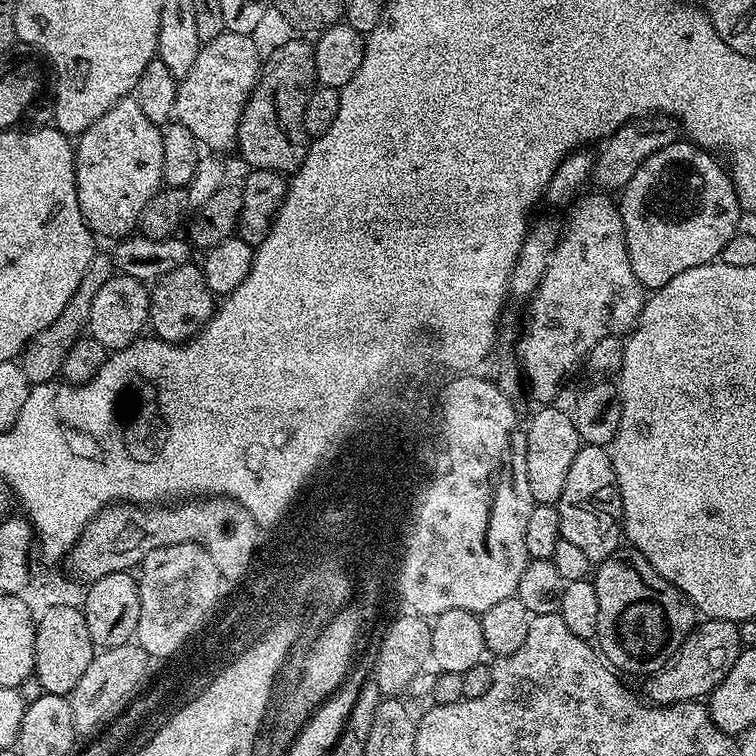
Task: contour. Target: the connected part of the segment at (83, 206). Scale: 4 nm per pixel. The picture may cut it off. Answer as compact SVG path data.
M134 98L116 101L98 122L80 133L74 148L78 206L97 237L124 238L139 225L142 210L164 184L163 137L161 125L150 122Z

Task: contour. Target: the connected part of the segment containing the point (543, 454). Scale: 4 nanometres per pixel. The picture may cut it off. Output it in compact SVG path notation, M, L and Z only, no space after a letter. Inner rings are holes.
M540 406L532 416L532 421L527 421L524 437L526 438L526 482L530 482L530 494L536 504L555 505L562 494L562 486L566 486L566 474L570 474L570 466L574 463L574 454L582 446L578 430L574 426L571 415L556 406Z

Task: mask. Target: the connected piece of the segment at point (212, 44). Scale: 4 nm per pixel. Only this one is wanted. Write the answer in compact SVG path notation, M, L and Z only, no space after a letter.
M225 30L218 34L218 38L200 45L200 53L194 58L194 66L190 66L190 74L179 81L175 119L186 126L205 149L228 150L236 143L242 110L256 88L262 67L262 52L260 56L254 41L252 36Z

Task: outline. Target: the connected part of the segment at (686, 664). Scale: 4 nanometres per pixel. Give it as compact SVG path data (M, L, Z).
M705 619L697 623L691 634L684 639L668 665L643 681L643 695L652 702L696 702L707 698L723 682L726 674L730 674L730 666L734 666L741 651L737 621Z

